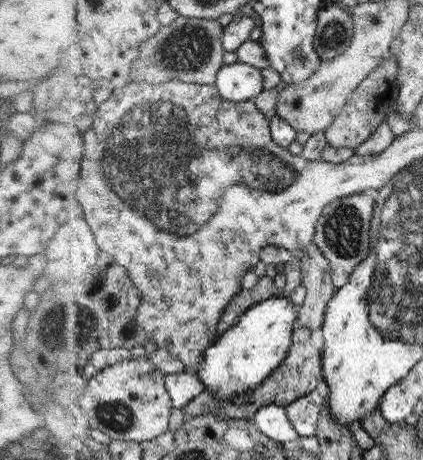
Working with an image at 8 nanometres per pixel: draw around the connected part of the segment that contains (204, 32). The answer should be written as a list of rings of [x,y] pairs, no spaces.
[[[180,17],[176,23],[162,26],[158,35],[142,46],[140,59],[134,63],[130,81],[147,81],[160,85],[180,79],[188,83],[216,84],[221,69],[225,66],[225,27],[217,19],[202,20]]]

